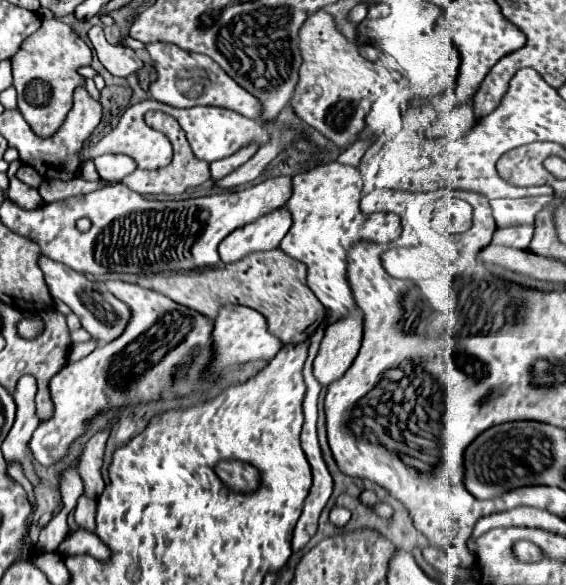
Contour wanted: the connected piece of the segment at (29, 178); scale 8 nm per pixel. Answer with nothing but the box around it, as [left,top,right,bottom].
[17,164,41,188]

